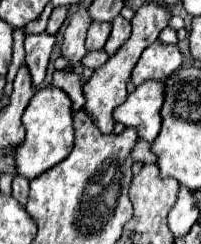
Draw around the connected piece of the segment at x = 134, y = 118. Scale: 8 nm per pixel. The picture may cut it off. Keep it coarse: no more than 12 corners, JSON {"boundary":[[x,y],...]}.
{"boundary":[[165,79],[141,83],[115,121],[153,141],[161,129]]}

